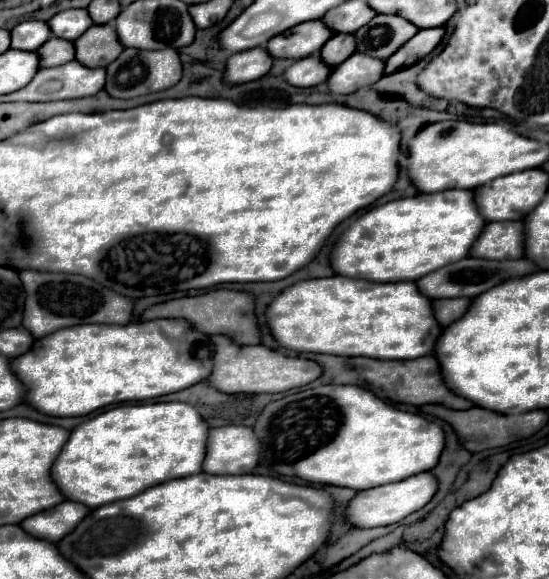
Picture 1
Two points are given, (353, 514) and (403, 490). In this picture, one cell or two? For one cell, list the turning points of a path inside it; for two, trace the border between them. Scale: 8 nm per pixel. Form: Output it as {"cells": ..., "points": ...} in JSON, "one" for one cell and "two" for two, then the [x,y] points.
{"cells":"one","points":[[365,515]]}

